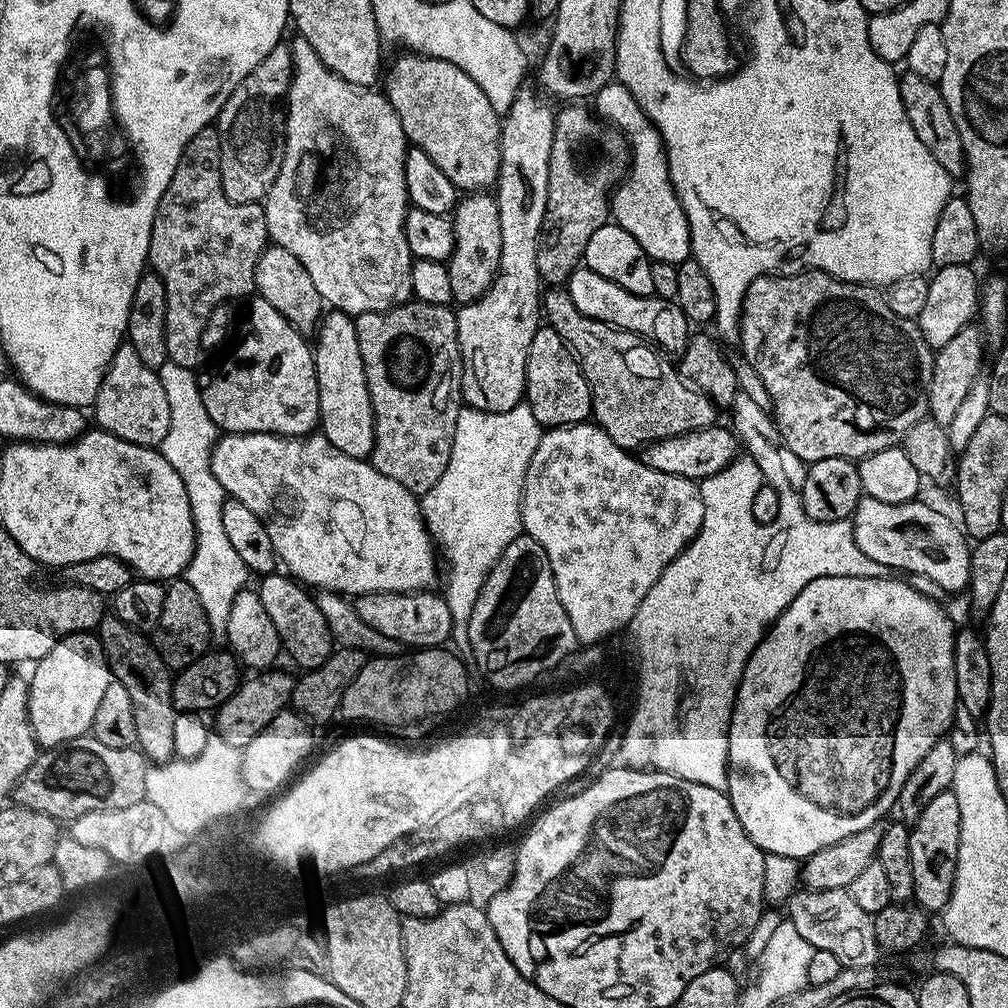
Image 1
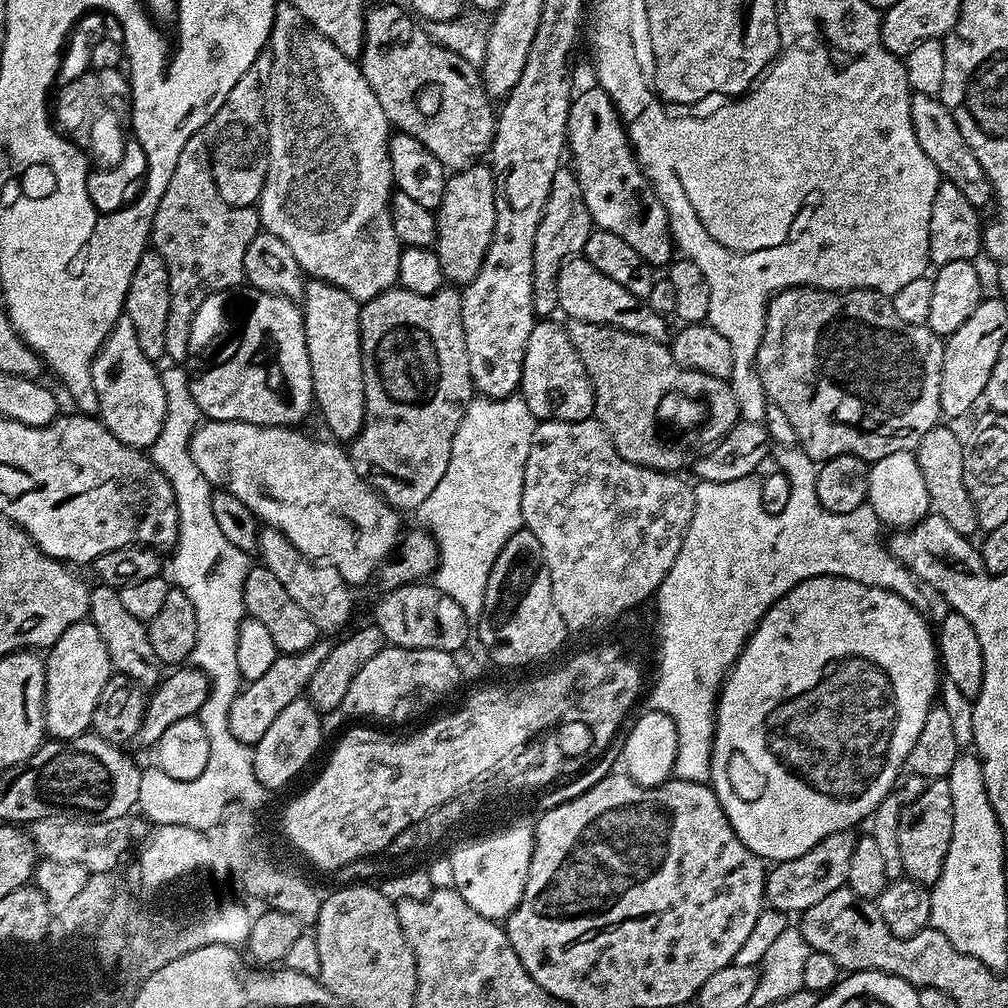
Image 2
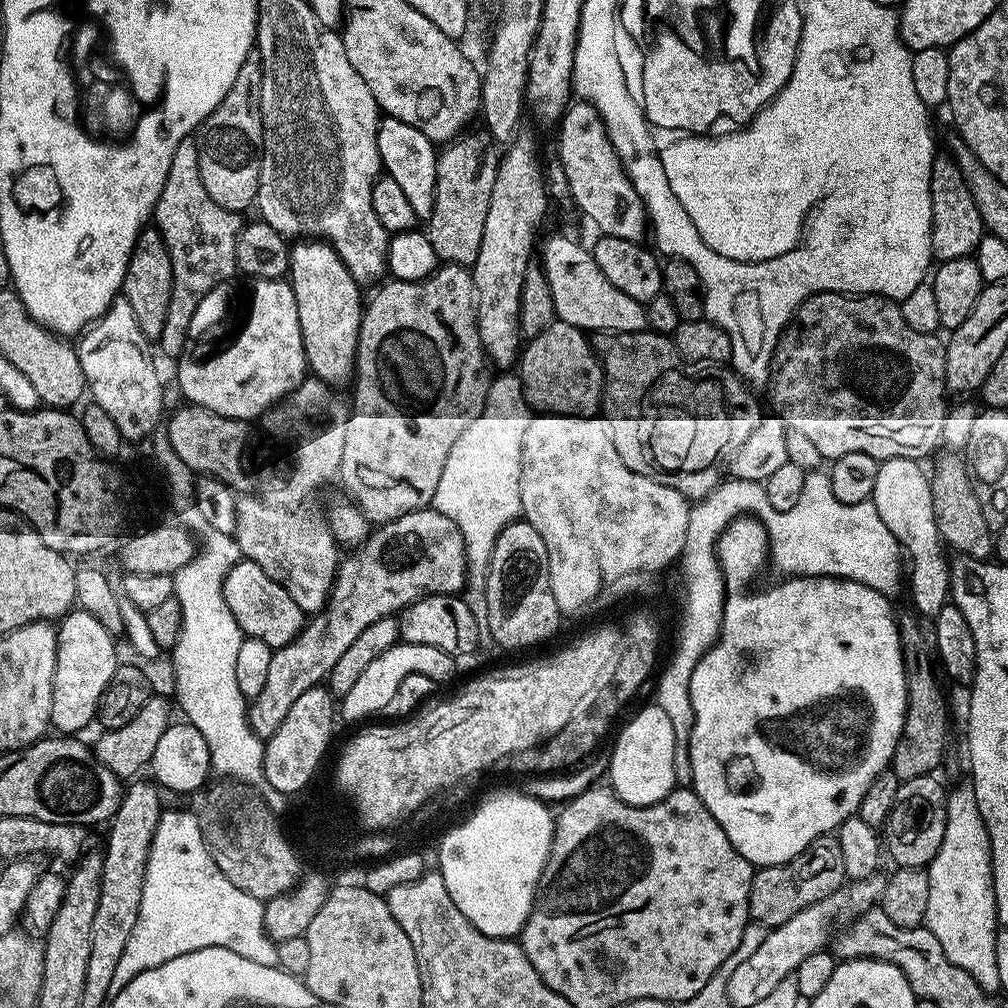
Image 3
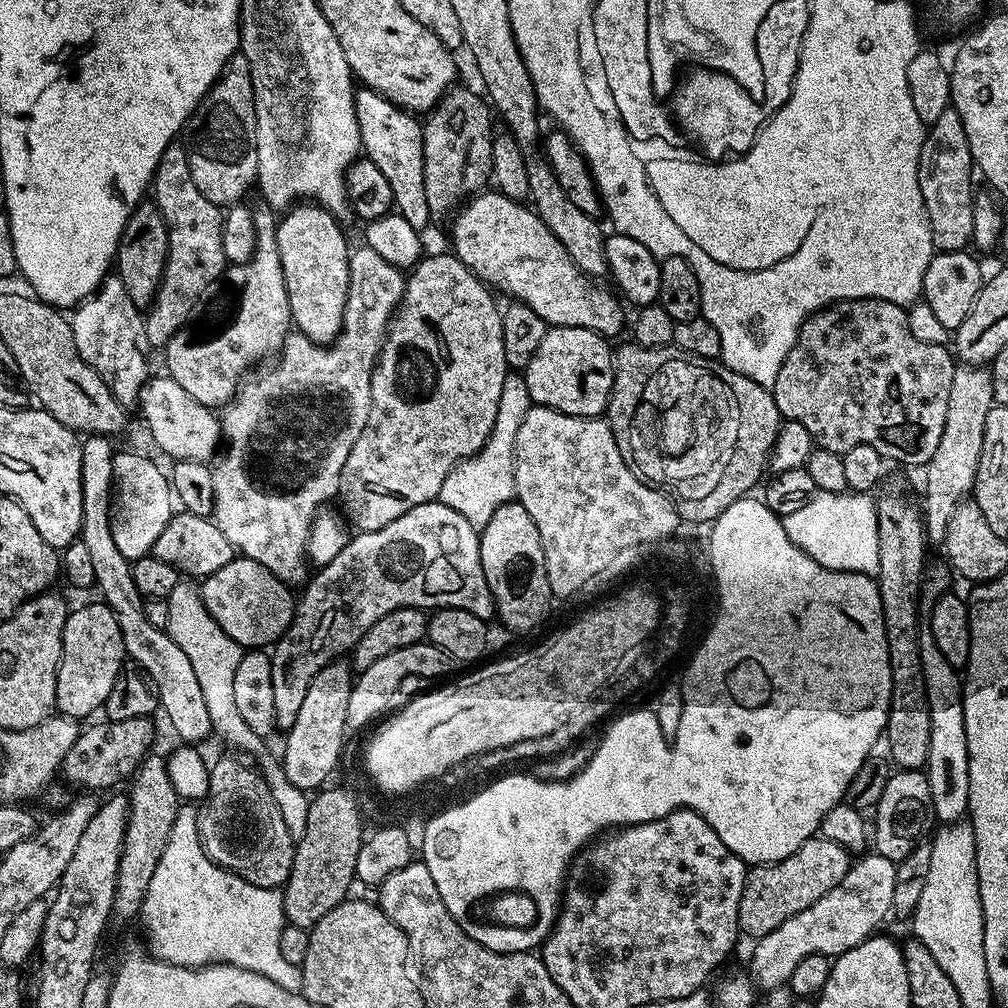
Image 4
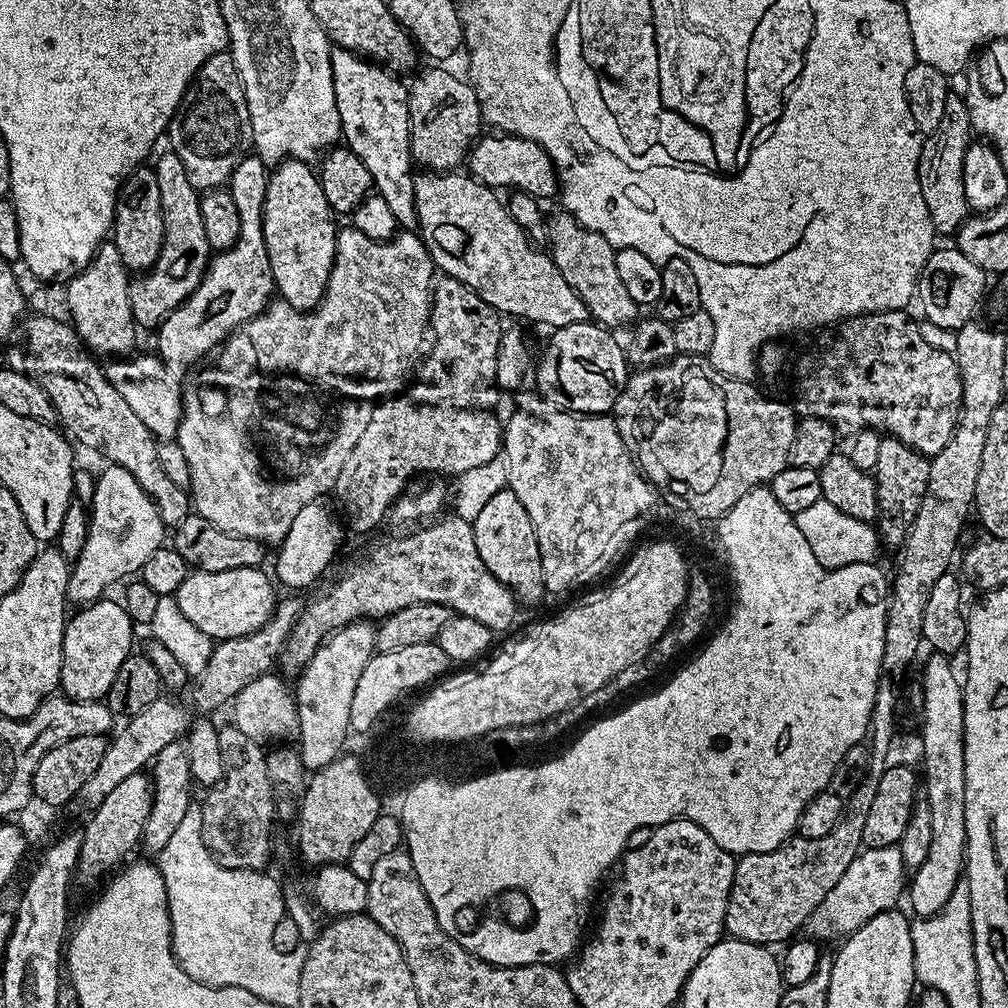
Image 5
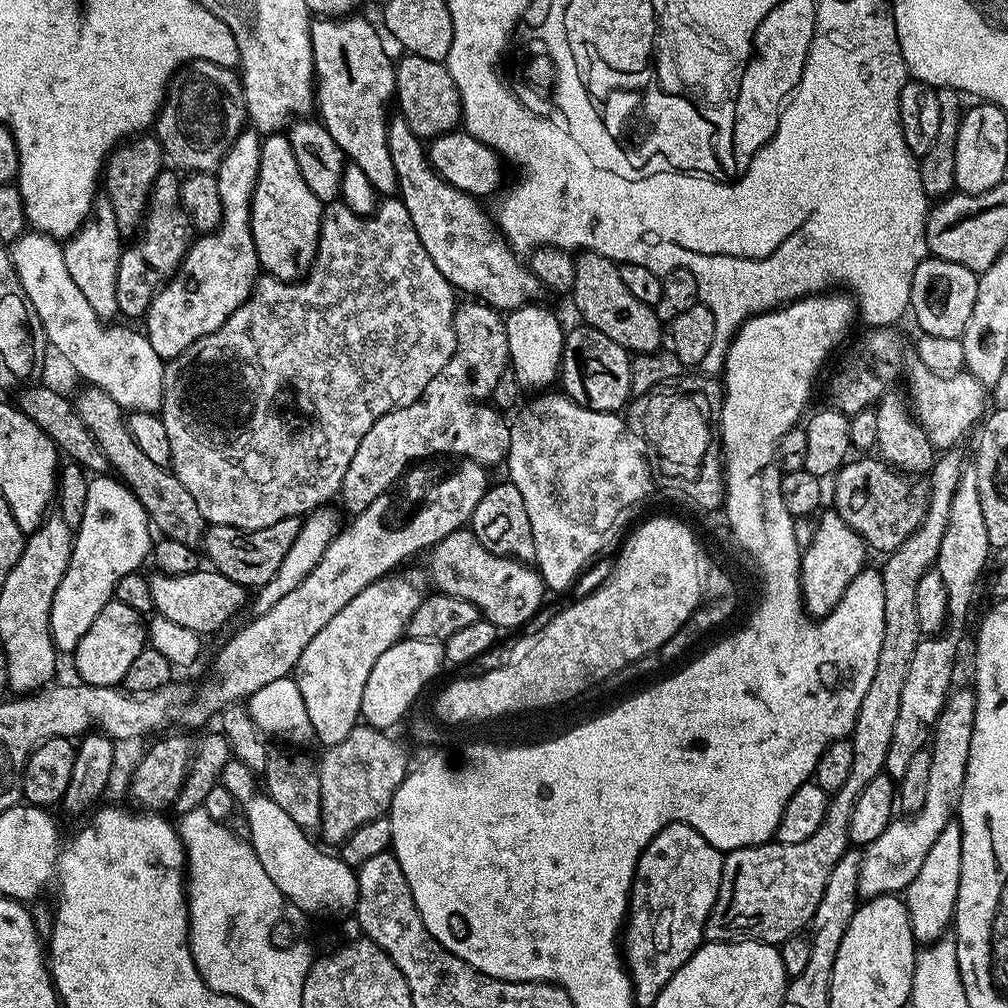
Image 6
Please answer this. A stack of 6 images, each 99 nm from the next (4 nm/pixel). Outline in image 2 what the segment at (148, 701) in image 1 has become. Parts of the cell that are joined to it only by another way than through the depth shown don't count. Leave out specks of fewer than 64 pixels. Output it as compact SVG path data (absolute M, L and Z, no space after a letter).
M97 583L95 587L90 591L88 620L96 627L98 634L102 634L102 642L106 642L113 669L119 675L134 678L134 682L138 682L145 689L155 688L161 679L162 668L154 654L154 646L150 646L147 623L132 617L125 610L117 589L102 583Z

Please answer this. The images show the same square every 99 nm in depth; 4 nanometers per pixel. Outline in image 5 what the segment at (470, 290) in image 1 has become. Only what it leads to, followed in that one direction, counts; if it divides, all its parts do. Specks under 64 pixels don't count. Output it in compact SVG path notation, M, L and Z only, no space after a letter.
M428 66L424 73L417 78L416 81L411 85L407 85L406 91L408 93L408 121L410 122L410 131L412 132L412 159L421 169L431 170L434 172L451 172L453 170L459 169L461 165L467 161L468 153L472 151L472 145L476 143L478 137L482 132L482 117L480 114L480 99L476 96L476 90L472 87L471 83L467 79L455 76L452 72L447 72L447 67L444 66Z

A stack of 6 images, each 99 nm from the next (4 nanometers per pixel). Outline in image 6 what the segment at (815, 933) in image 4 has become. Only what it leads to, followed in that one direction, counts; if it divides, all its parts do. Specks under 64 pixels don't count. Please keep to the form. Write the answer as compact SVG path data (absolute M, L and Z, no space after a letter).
M975 691L954 692L945 699L944 708L934 725L936 737L930 741L932 761L930 762L930 790L926 790L926 802L918 815L904 822L908 824L899 824L899 822L888 824L884 833L874 838L874 842L870 842L863 849L860 861L861 897L871 898L903 893L908 884L918 877L926 854L929 853L939 832L950 819L946 815L946 804L957 803L958 793L964 785L976 713Z

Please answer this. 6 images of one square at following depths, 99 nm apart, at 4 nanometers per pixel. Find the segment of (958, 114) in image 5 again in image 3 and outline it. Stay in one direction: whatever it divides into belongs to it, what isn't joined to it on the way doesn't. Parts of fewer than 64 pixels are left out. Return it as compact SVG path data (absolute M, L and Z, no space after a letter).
M933 159L930 174L930 202L932 203L932 255L937 261L971 257L986 233L982 215L966 186L966 178L955 160Z

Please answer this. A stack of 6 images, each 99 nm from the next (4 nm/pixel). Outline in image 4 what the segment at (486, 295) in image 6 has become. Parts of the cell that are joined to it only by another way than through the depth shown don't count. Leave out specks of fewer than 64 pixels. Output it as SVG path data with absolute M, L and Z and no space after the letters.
M485 190L471 197L455 220L451 251L477 278L483 280L497 293L509 292L512 298L534 310L548 326L585 328L594 330L605 338L613 338L612 336L623 330L625 305L621 297L615 291L607 292L600 285L603 283L586 275L572 261L570 254L566 254L566 246L562 246L562 242L558 242L558 238L550 234L550 226L546 226L546 222L542 222L542 218L538 218L538 214L531 207L525 206L519 200L506 198L498 191Z

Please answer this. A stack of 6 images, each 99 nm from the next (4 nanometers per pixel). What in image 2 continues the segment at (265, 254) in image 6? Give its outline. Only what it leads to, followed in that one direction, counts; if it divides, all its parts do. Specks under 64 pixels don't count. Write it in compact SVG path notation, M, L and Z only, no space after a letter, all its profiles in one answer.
M312 278L305 283L302 311L306 350L310 354L312 399L318 412L320 408L320 416L328 427L327 435L336 442L355 440L364 425L361 307L361 301L325 280Z

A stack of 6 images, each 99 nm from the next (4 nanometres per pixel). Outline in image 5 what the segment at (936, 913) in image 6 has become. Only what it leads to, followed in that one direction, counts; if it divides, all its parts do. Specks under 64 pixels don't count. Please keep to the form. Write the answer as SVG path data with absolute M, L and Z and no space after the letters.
M929 653L922 670L922 790L930 806L930 823L933 825L930 849L925 862L911 875L907 897L917 917L933 916L946 904L954 886L962 878L966 864L966 786L965 786L965 706L960 676L954 672L951 659L940 653Z

